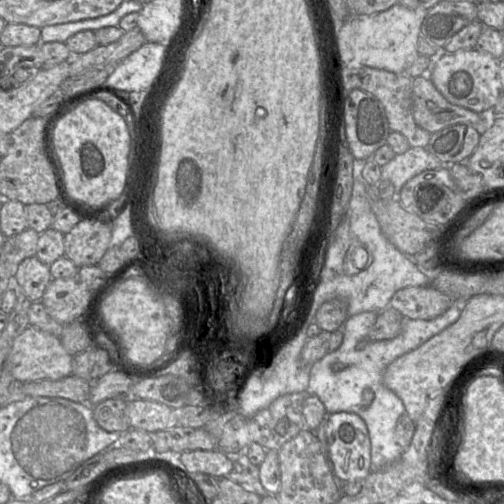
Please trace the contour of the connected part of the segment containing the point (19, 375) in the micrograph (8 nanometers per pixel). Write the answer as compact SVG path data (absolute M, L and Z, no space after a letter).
M29 326L14 340L5 360L5 369L8 369L20 384L58 380L73 374L73 356L65 350L59 337Z

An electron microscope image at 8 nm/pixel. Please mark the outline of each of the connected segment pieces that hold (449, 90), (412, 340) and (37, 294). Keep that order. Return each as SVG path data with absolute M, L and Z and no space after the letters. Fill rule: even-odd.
M459 49L454 53L442 51L432 73L431 81L452 104L481 113L493 110L503 94L499 75L499 59L490 53L473 49Z
M453 301L453 304L443 314L431 320L402 317L401 333L393 339L380 341L367 341L367 335L374 326L379 312L363 312L349 316L342 327L343 341L340 347L333 352L328 352L311 367L306 395L317 396L323 403L328 414L337 412L355 413L365 422L371 443L372 471L374 468L383 468L393 463L403 453L403 449L395 440L395 428L398 418L406 413L406 411L401 399L384 385L383 375L386 368L398 357L418 348L430 338L455 323L459 319L461 312L462 302ZM334 363L344 364L344 370L338 373L333 372L332 365Z
M31 256L18 264L14 286L22 290L32 302L37 302L42 299L51 279L49 265L42 263L36 256Z

